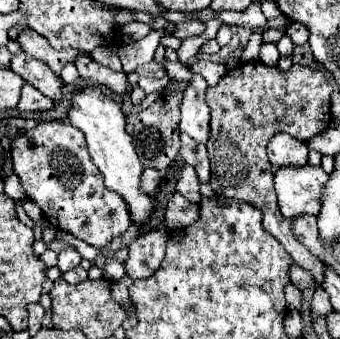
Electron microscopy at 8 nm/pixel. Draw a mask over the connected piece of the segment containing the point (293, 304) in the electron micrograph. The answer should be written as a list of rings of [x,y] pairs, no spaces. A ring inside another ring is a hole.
[[[288,284],[288,286],[284,288],[284,292],[286,292],[286,304],[288,304],[288,308],[290,308],[290,310],[300,310],[302,292],[300,292],[294,284]]]

